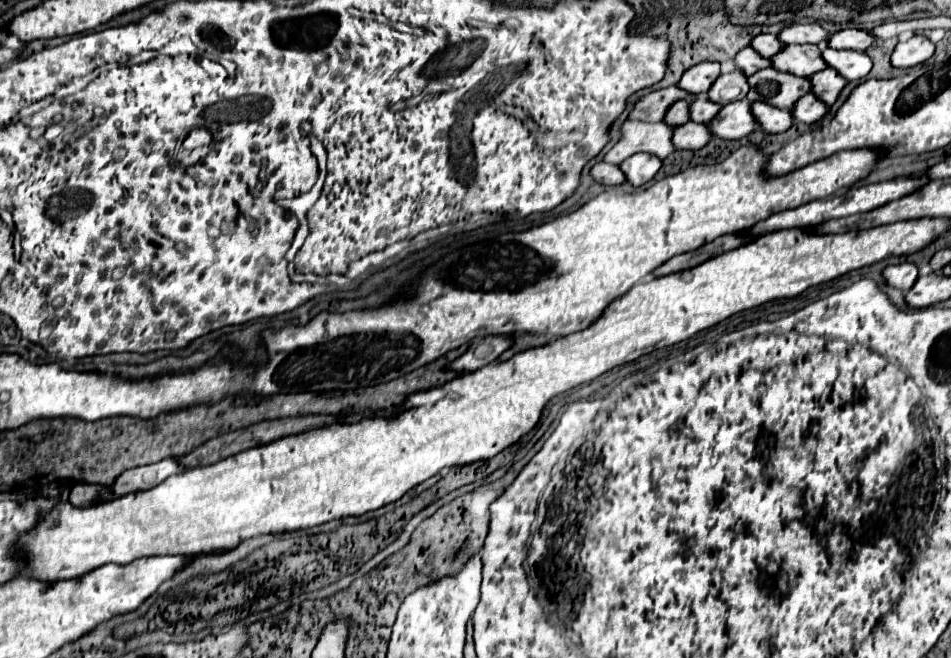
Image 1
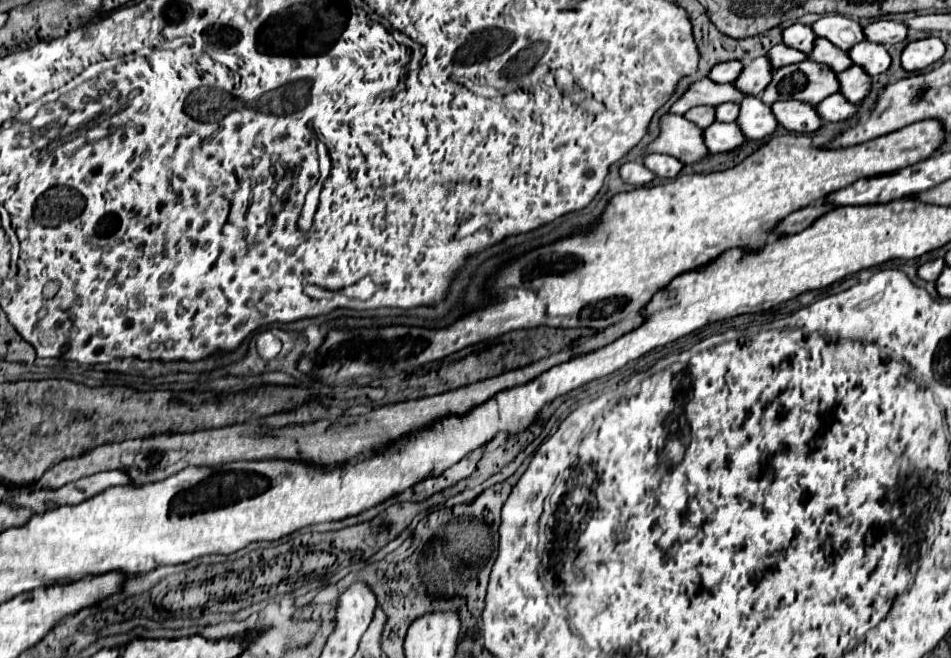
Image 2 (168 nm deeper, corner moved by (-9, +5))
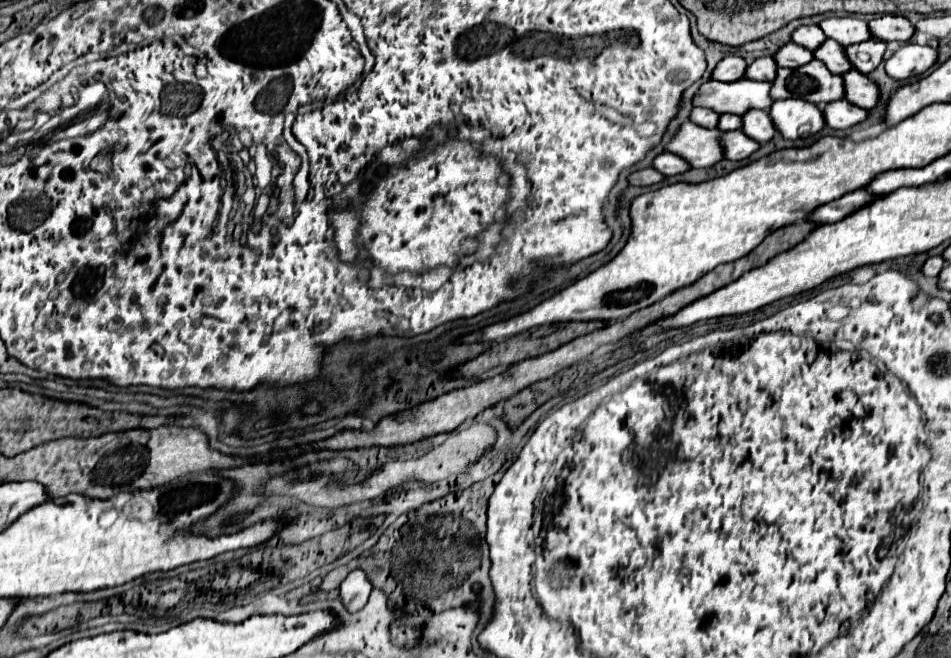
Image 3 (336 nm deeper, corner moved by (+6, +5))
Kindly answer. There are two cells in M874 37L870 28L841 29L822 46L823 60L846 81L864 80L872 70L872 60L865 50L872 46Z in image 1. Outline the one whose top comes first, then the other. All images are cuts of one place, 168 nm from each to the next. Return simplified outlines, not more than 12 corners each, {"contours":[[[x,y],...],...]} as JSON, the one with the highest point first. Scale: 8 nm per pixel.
{"contours":[[[850,26],[831,35],[826,46],[865,51],[874,37],[870,28]],[[824,45],[825,64],[846,81],[864,80],[872,70],[866,51]]]}

